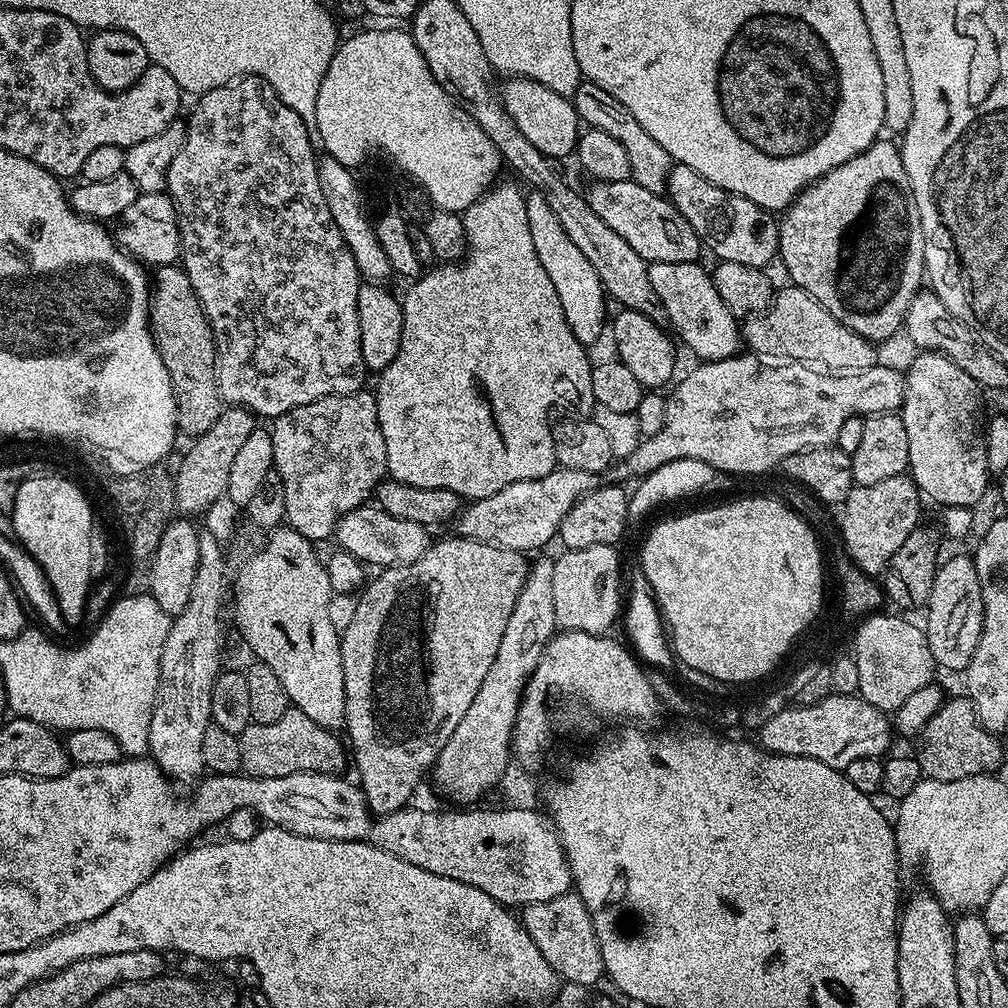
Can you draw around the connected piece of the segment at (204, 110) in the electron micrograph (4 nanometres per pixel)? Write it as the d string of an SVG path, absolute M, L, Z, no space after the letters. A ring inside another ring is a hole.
M246 76L233 83L223 84L221 88L203 93L197 100L200 101L192 117L186 120L182 150L178 150L174 162L170 162L166 191L175 202L180 218L180 250L184 273L190 278L190 286L204 307L204 313L208 315L216 339L216 381L220 387L221 401L228 406L247 408L260 418L275 418L324 396L350 395L361 391L365 387L366 375L358 330L358 290L362 277L354 262L354 254L342 238L342 230L338 230L330 214L330 206L326 206L326 198L322 198L318 156L312 153L309 125L304 124L302 118L290 110L290 106L283 104L276 97L275 90L259 76Z

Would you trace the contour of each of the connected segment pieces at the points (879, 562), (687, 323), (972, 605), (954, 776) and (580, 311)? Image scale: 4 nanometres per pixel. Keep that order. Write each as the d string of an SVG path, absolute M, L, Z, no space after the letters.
M908 474L874 482L874 486L853 487L852 493L844 499L844 513L840 516L847 559L856 563L867 576L879 577L887 570L898 546L902 546L921 523L920 500L922 493Z
M658 262L649 264L650 286L658 294L668 315L668 324L676 327L679 343L689 348L701 361L724 360L735 356L742 348L742 328L737 317L722 302L709 269L697 262Z
M952 556L941 563L928 595L926 613L926 635L932 651L932 659L937 665L949 668L957 674L967 669L970 658L980 641L984 625L984 607L982 606L982 586L978 582L978 570L975 559L968 556Z
M948 698L918 733L914 755L920 764L921 773L927 779L961 780L967 776L982 776L997 771L996 767L1004 760L1000 739L999 735L987 732L980 725L976 713L972 711L971 700Z
M532 190L526 196L526 218L530 222L530 239L534 242L534 250L538 253L538 262L554 282L554 290L558 290L558 302L562 302L562 310L566 314L566 322L578 338L578 342L591 346L600 335L606 332L606 316L604 320L604 300L606 293L594 266L586 259L586 254L570 242L570 234L562 230L562 222L558 222L558 214L550 210L550 202L541 192Z

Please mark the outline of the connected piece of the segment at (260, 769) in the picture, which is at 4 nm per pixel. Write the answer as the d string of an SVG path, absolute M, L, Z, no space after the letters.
M289 710L278 722L250 723L239 735L243 771L257 778L278 778L295 772L343 773L346 748L336 736L333 729L323 728L314 718L295 710Z

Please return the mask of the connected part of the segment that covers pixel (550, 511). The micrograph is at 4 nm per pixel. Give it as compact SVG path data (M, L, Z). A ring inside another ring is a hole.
M557 466L542 478L510 482L510 486L502 486L498 494L471 501L461 511L454 527L465 540L480 540L483 544L496 544L499 548L531 554L535 548L555 541L566 514L570 514L578 500L601 487L601 484L597 473Z

